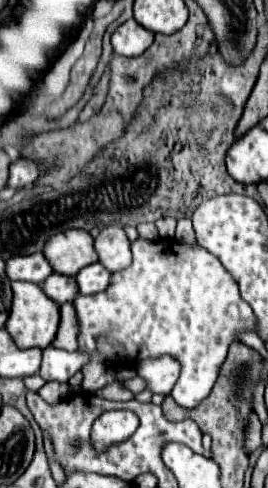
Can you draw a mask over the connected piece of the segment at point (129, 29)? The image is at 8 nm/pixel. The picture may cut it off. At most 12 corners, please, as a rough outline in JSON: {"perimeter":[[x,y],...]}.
{"perimeter":[[134,19],[122,23],[110,37],[114,53],[142,55],[154,41]]}

